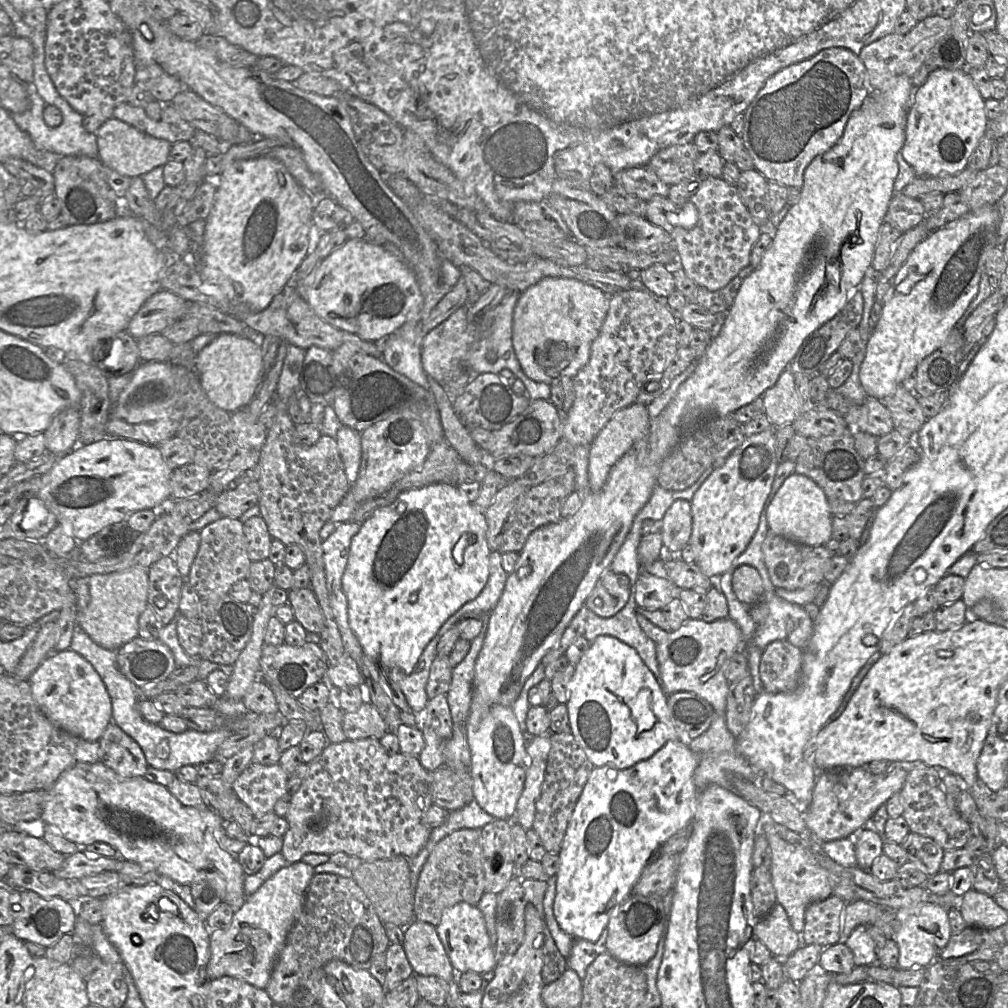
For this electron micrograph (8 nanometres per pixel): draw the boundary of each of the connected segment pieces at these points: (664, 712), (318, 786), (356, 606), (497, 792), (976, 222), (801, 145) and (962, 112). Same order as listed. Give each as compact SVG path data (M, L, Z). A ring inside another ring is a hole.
M599 635L575 665L567 687L567 702L571 733L594 767L612 766L628 769L651 758L670 740L679 740L667 706L668 694L637 651L616 637Z
M364 738L358 740L345 740L337 744L327 744L322 753L307 764L308 770L298 791L290 797L290 803L286 815L287 830L283 835L281 854L289 863L302 861L302 857L308 853L331 855L336 852L344 852L348 856L356 856L362 862L389 859L402 855L407 859L415 857L426 845L431 829L422 823L426 811L433 805L432 802L432 773L423 768L418 758L405 755L401 752L388 755L380 740L376 738Z
M437 482L420 488L401 491L396 499L388 506L377 509L371 517L361 523L361 528L351 539L348 563L342 576L342 589L348 601L349 624L358 639L364 653L387 669L399 668L405 674L411 674L418 659L428 643L437 634L444 622L459 610L465 603L475 599L486 585L489 578L489 557L491 549L487 543L487 521L485 511L471 503L459 486ZM462 535L475 535L475 541L468 544L462 553L462 562L459 563L453 556L453 549Z
M493 705L488 712L468 713L466 734L471 754L470 776L472 778L474 800L494 819L513 821L515 819L517 802L524 788L529 757L512 707Z
M984 206L929 233L912 250L891 280L881 317L867 342L859 372L867 396L884 400L893 394L924 358L944 344L978 293L987 256L997 247L999 222L997 206Z
M830 47L819 51L812 57L789 65L766 80L754 99L745 110L745 122L741 133L744 148L749 152L754 162L754 169L759 171L768 181L777 182L786 187L794 186L801 188L806 167L819 155L832 148L841 138L846 124L857 108L861 106L865 98L871 93L867 70L859 58L859 55L845 47Z
M937 69L931 72L926 81L917 89L914 99L914 104L909 109L906 119L905 127L905 142L901 149L904 160L913 168L917 177L937 177L937 176L951 176L961 172L967 167L968 160L977 146L979 140L986 133L987 116L985 114L985 100L981 97L971 77L966 69L948 70Z

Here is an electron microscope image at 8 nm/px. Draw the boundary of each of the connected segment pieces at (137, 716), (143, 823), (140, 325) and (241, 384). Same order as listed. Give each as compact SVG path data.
M77 625L69 649L90 662L100 675L111 700L112 721L138 743L149 766L174 773L185 765L197 766L216 760L218 747L232 734L228 725L223 725L210 732L188 729L182 733L173 733L161 728L158 724L152 724L146 721L137 709L137 704L143 697L140 695L139 688L119 670L116 651L101 647Z
M97 761L95 763L77 763L74 766L65 770L55 783L48 790L48 800L45 802L40 819L48 825L54 826L59 833L78 846L86 846L94 842L103 842L112 846L118 853L121 859L133 861L139 863L143 867L152 867L160 876L161 880L159 882L174 881L183 885L190 885L197 880L203 880L206 873L218 872L224 878L226 886L225 893L222 902L225 902L231 906L233 911L237 911L244 904L247 896L244 891L244 880L246 874L244 873L241 864L238 862L236 855L230 854L229 852L223 850L217 842L215 837L215 831L219 828L223 828L223 819L210 808L195 808L183 805L167 787L150 782L142 776L136 777L123 777L118 775L109 767L105 766L102 762Z
M160 290L149 297L127 325L127 332L135 339L161 334L170 324L186 314L186 301L178 295Z
M218 334L198 352L195 372L208 399L217 407L233 413L250 403L265 376L261 347L243 336Z

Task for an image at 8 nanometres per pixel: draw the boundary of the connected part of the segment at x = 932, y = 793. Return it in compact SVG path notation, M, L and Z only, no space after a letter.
M914 762L914 763L915 763L915 766L914 766L914 768L912 768L909 771L906 782L900 791L900 794L902 797L902 804L904 807L902 816L907 821L910 831L913 833L917 833L919 835L925 836L925 837L932 838L937 843L939 843L944 850L955 850L955 849L963 848L965 846L965 844L968 842L968 840L970 839L970 837L972 836L970 823L967 819L965 819L964 817L962 817L960 815L960 813L958 812L958 810L956 808L952 808L948 805L947 799L946 799L945 787L944 787L944 783L943 783L943 774L941 772L939 772L935 767L929 766L923 762Z

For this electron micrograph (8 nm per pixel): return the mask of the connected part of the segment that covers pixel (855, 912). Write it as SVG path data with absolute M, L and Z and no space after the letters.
M862 900L846 903L838 943L846 944L846 941L857 926L871 925L880 915L883 908L889 907L882 907L879 904Z

